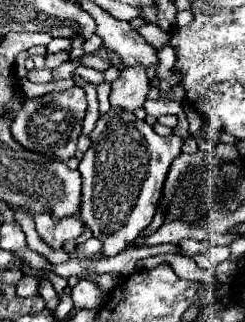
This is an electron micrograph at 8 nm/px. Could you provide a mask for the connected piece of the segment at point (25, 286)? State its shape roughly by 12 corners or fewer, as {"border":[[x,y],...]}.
{"border":[[23,275],[17,283],[19,297],[39,295],[37,279]]}

